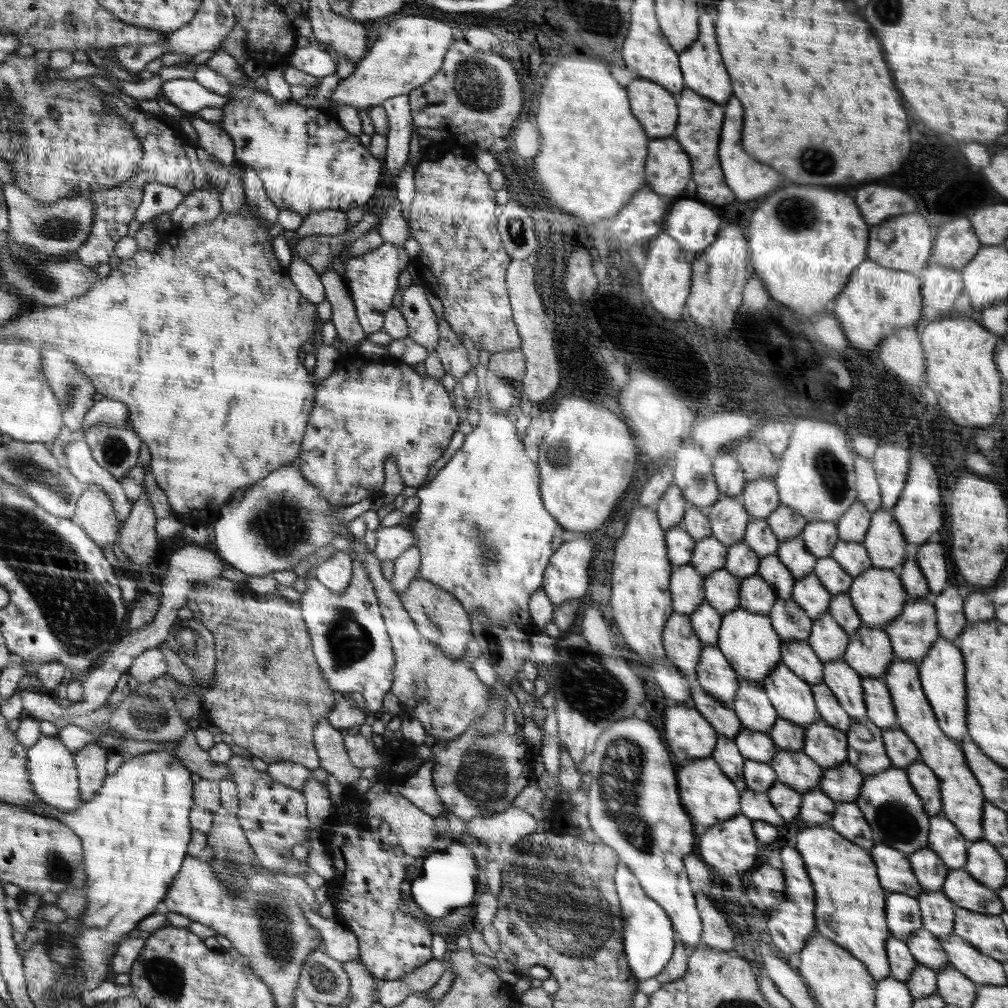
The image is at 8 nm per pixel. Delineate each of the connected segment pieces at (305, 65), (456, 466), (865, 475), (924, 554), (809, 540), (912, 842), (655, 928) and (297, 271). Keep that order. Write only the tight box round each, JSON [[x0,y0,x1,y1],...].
[[289,44,337,80],[410,363,563,632],[853,452,883,512],[915,542,948,598],[801,522,839,559],[855,766,930,856],[613,862,678,981],[286,256,325,306]]

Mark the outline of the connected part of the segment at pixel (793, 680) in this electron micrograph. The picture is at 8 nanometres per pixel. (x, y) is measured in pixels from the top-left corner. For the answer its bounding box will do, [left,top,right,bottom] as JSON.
[761,662,821,729]

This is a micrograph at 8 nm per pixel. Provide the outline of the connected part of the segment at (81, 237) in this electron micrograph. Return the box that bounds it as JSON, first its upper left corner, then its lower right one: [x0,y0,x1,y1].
[5,185,97,258]

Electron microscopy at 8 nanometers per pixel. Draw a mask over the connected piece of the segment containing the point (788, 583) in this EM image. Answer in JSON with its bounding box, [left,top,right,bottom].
[757,554,796,600]

